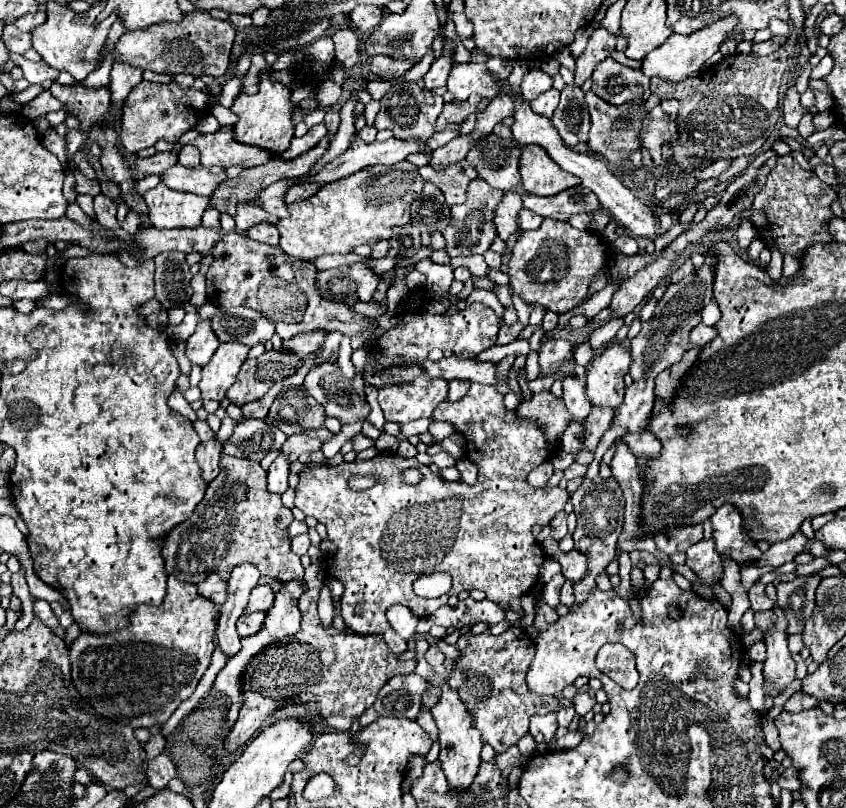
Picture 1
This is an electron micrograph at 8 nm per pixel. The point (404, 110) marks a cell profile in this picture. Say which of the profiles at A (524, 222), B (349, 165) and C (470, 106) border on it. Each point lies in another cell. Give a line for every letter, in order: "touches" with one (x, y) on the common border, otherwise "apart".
A: apart
B: touches (406, 140)
C: touches (437, 117)

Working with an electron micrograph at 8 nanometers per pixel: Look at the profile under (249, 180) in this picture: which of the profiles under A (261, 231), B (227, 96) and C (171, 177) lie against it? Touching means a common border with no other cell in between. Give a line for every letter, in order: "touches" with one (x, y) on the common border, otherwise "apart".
A: apart
B: apart
C: touches (217, 186)

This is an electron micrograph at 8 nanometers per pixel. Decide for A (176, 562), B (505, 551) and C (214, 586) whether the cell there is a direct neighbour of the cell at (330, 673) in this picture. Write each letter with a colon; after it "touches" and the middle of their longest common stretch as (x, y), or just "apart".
A: touches (305, 581)
B: touches (373, 635)
C: apart

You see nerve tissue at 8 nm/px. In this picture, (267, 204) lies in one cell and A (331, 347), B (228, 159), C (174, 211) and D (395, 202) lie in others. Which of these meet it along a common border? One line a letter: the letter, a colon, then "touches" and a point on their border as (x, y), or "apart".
A: apart
B: apart
C: apart
D: touches (287, 213)

